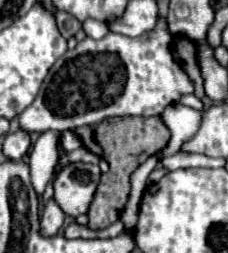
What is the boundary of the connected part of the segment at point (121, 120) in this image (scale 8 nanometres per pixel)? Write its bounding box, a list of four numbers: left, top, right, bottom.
[74,117,170,229]

